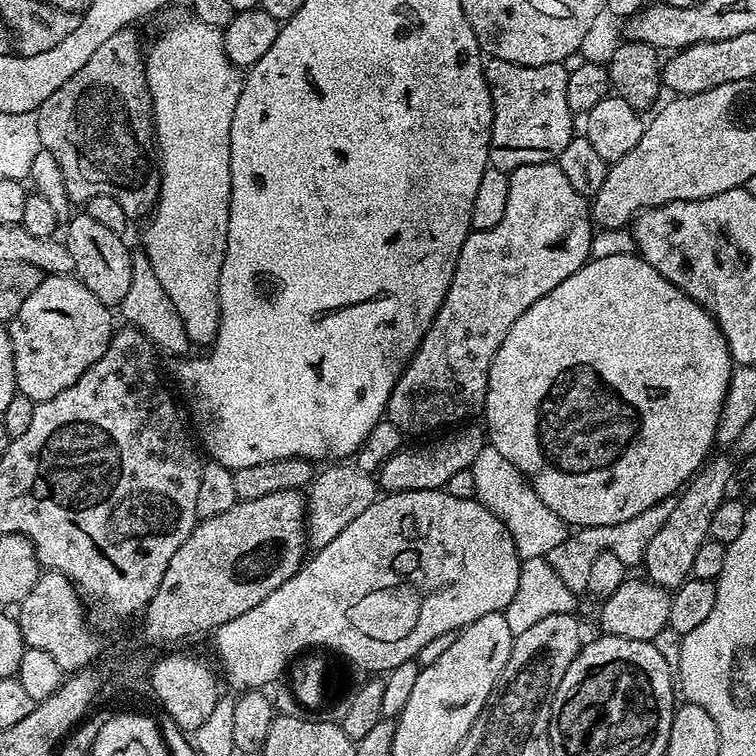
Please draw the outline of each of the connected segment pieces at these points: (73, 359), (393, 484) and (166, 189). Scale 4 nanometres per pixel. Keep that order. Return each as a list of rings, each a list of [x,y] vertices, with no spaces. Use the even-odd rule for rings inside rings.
[[[45,275],[44,281],[22,302],[22,310],[7,325],[14,350],[17,393],[34,402],[62,394],[110,346],[114,335],[109,305],[103,304],[75,275]]]
[[[469,423],[469,428],[461,427],[457,436],[449,440],[436,440],[432,445],[420,444],[417,448],[401,447],[395,452],[382,467],[378,469],[378,480],[385,484],[388,492],[409,492],[410,490],[430,490],[431,488],[443,489],[446,482],[450,482],[453,474],[458,470],[471,468],[472,463],[478,457],[478,452],[486,445],[486,432],[479,423]]]
[[[187,11],[176,12],[168,21],[164,24],[164,29],[156,36],[156,41],[152,45],[147,45],[146,48],[146,63],[144,65],[144,73],[148,79],[148,93],[152,99],[152,110],[150,113],[151,123],[156,123],[156,136],[154,132],[154,144],[160,147],[160,160],[158,156],[158,167],[160,169],[160,197],[156,199],[156,206],[154,211],[151,213],[148,225],[144,228],[144,241],[142,241],[142,247],[146,258],[150,258],[150,266],[154,266],[154,275],[158,277],[158,282],[162,282],[162,290],[166,290],[166,294],[170,298],[170,302],[174,302],[174,310],[178,310],[178,318],[182,318],[184,323],[184,329],[188,335],[189,341],[193,345],[204,344],[204,346],[211,345],[212,341],[216,338],[216,331],[220,325],[220,295],[218,294],[218,282],[220,281],[220,271],[222,270],[222,262],[224,261],[224,255],[226,254],[226,238],[228,237],[228,219],[230,218],[230,198],[232,197],[232,175],[230,174],[230,122],[234,122],[234,106],[238,106],[238,98],[242,94],[242,86],[244,85],[245,73],[241,69],[237,68],[233,64],[232,59],[226,54],[224,49],[224,34],[221,29],[215,28],[214,26],[206,26],[206,22],[202,22],[197,16],[189,14]]]

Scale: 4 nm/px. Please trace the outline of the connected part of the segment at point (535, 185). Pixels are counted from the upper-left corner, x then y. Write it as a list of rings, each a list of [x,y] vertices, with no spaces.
[[[559,163],[513,168],[508,172],[508,185],[510,194],[506,194],[506,214],[502,214],[502,222],[498,222],[498,226],[490,226],[490,230],[469,231],[466,242],[462,242],[452,281],[444,292],[438,314],[390,394],[386,418],[398,426],[401,433],[428,432],[447,424],[459,425],[472,418],[467,416],[475,412],[477,415],[486,398],[490,362],[494,362],[494,354],[498,354],[498,346],[502,346],[502,338],[506,338],[510,326],[514,326],[514,322],[518,322],[521,314],[530,310],[538,298],[550,294],[558,282],[566,282],[570,274],[590,259],[594,235],[590,204],[574,190],[574,186],[570,186]]]

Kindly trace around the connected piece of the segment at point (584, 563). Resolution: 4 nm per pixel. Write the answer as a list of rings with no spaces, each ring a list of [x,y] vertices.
[[[675,499],[660,500],[654,506],[650,506],[650,510],[642,510],[638,518],[630,518],[630,522],[618,522],[614,526],[598,526],[573,531],[560,545],[554,547],[554,550],[550,550],[547,555],[548,562],[569,590],[580,594],[588,587],[590,566],[594,563],[594,558],[602,552],[613,552],[625,566],[639,565],[646,554],[646,546],[650,546],[654,534],[658,534],[658,530],[666,526],[666,518],[670,518],[675,505]]]

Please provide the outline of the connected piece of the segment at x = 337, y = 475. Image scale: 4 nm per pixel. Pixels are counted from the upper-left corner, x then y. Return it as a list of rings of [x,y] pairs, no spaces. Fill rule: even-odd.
[[[348,462],[333,464],[336,464],[333,468],[313,479],[306,492],[306,540],[313,549],[334,542],[334,538],[338,538],[338,534],[342,534],[342,530],[378,498],[377,481],[369,473],[361,472]]]

